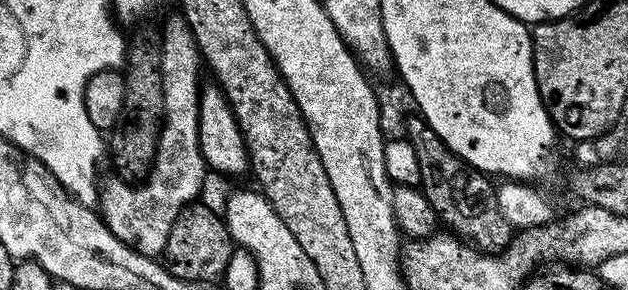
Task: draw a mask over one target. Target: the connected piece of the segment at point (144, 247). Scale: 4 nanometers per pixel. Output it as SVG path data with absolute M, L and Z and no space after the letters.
M185 18L170 19L160 31L162 48L162 76L164 77L164 119L158 138L158 152L154 166L145 179L130 182L113 177L101 184L97 206L108 229L124 245L142 255L158 257L168 245L168 233L176 217L199 198L202 182L208 176L206 159L198 140L198 78L204 72L202 55Z

